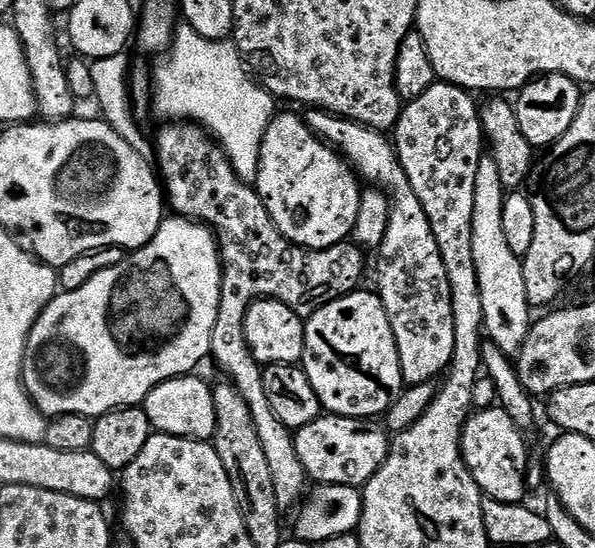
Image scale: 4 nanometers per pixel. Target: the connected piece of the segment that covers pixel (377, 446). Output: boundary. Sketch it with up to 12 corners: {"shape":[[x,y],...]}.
{"shape":[[321,415],[294,430],[321,485],[366,485],[391,450],[382,424]]}

